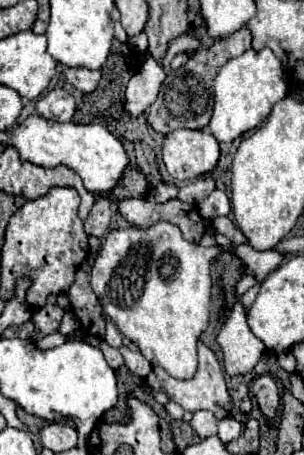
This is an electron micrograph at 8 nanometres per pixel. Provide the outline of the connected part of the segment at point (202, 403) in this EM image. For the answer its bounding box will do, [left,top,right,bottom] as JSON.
[154,342,230,418]

